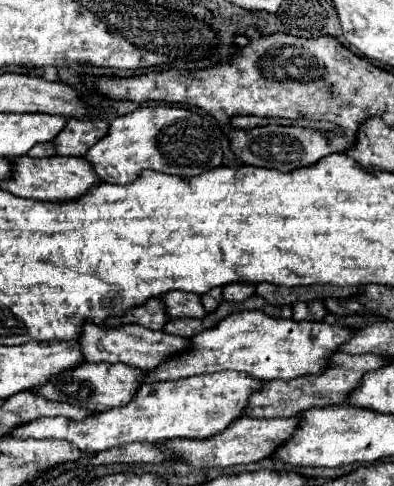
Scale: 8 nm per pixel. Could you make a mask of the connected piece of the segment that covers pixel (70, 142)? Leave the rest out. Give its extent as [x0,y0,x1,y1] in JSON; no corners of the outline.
[54,119,110,157]

